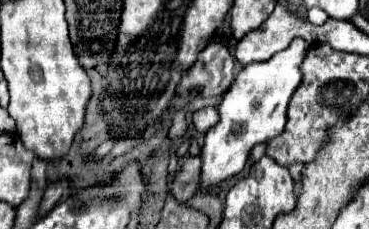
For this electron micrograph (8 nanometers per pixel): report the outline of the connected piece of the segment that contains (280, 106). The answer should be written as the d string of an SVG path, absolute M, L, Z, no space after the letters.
M293 39L287 49L275 53L269 61L251 63L237 73L231 87L223 95L221 105L217 107L219 123L205 133L205 143L201 147L201 191L209 191L221 181L243 171L255 143L265 143L283 133L287 105L301 81L299 65L305 59L307 49L307 41Z

